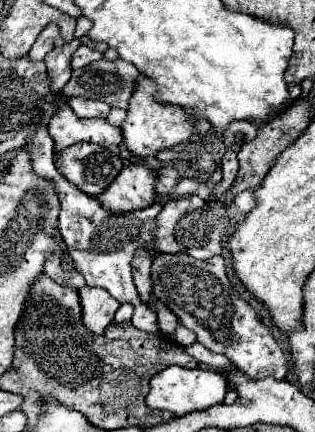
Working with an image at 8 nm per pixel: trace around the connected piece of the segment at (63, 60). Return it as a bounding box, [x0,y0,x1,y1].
[44,40,82,92]

